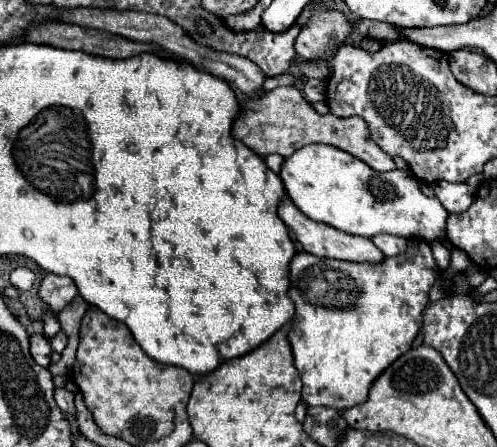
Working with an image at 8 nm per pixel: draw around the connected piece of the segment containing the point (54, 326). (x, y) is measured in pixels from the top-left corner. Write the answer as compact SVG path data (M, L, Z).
M44 312L42 318L44 318L44 334L46 336L54 336L60 332L60 322L52 312Z

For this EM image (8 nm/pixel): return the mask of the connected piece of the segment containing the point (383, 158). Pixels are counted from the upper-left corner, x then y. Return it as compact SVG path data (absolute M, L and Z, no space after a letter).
M278 86L258 98L248 98L246 106L242 106L238 118L232 124L232 136L244 142L250 150L254 150L260 156L268 154L280 154L280 156L290 156L296 148L320 142L320 144L330 144L336 146L362 162L366 162L370 168L388 172L394 170L396 164L392 156L388 156L372 138L368 132L368 126L362 118L336 118L332 114L320 116L312 104L294 88L294 86Z

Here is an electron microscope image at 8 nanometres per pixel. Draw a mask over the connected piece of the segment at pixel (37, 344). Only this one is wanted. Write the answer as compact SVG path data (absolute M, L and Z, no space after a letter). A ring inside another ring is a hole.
M30 336L30 354L36 360L36 364L46 368L50 364L50 354L52 354L50 342L44 336Z

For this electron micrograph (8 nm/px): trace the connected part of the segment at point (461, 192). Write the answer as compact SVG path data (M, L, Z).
M446 180L436 182L434 190L436 190L438 200L444 204L444 208L454 214L464 212L474 202L474 192L476 192L476 188L468 184L452 184Z

